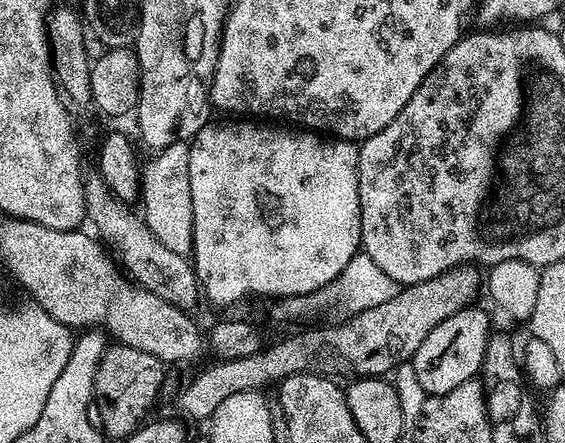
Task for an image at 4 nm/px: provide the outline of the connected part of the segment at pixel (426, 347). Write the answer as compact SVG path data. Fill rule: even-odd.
M476 307L463 308L458 310L458 314L446 318L446 322L438 322L438 326L426 334L426 342L418 346L411 358L410 368L416 371L421 393L430 396L446 394L446 390L454 390L454 386L462 386L462 382L481 375L490 329L487 314Z

